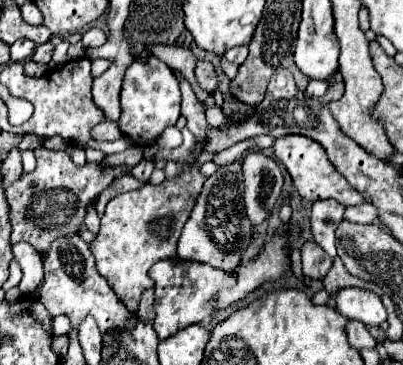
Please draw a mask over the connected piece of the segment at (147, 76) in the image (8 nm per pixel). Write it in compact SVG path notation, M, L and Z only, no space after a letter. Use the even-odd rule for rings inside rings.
M156 56L134 58L122 82L122 116L118 120L122 132L138 146L154 142L166 126L174 126L180 116L180 86L174 72Z

